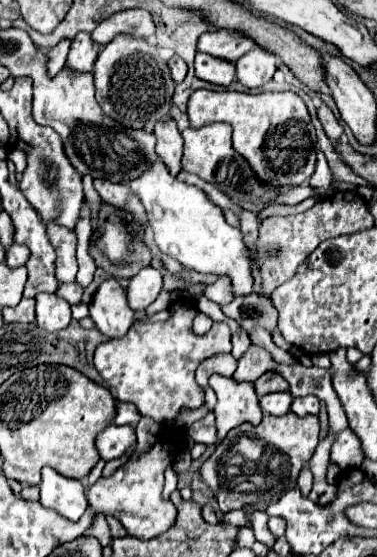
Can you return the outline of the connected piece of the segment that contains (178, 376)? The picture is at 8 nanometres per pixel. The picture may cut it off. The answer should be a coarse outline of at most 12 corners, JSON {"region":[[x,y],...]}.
{"region":[[198,309],[136,321],[96,347],[94,367],[118,401],[162,423],[204,405],[198,365],[232,351],[230,329],[192,331]]}

